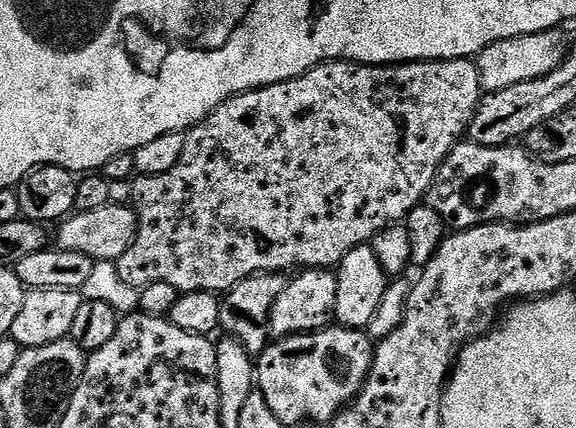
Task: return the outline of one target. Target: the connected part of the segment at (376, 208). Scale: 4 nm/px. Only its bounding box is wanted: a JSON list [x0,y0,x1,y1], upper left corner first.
[115,59,482,294]

